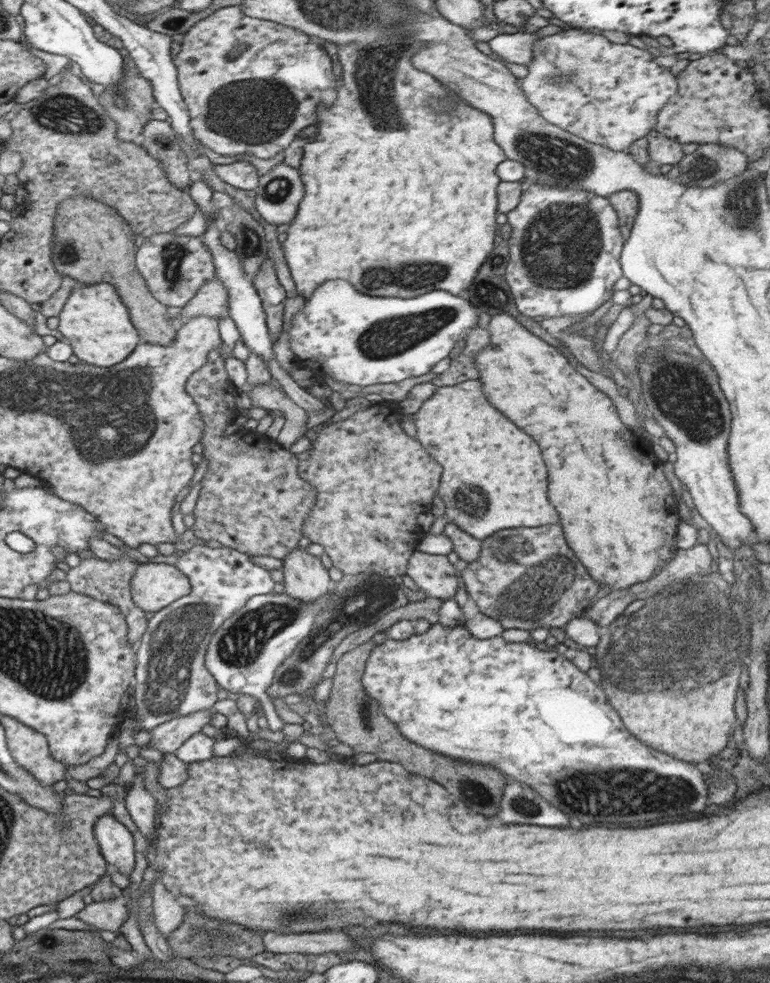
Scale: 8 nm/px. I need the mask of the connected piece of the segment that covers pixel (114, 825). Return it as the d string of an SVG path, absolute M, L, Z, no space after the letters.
M103 815L96 820L95 838L108 865L128 877L135 868L133 834L114 816Z

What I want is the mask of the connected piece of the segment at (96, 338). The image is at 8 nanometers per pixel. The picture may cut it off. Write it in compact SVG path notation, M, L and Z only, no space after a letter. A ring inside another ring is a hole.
M110 282L80 284L69 296L58 318L60 322L57 330L71 344L73 354L82 363L99 368L112 368L127 360L139 346L140 338L129 308Z

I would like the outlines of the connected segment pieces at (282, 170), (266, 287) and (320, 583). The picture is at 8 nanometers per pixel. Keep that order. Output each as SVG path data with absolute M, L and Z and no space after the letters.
M282 162L261 176L256 190L256 210L270 224L290 224L303 196L304 184L299 168Z
M267 257L262 262L260 270L251 279L265 310L269 336L272 336L272 340L276 340L283 332L284 301L287 297L284 287L276 278L276 270L270 258Z
M306 548L292 549L283 559L282 570L284 593L306 605L322 599L333 585L320 557L310 554Z

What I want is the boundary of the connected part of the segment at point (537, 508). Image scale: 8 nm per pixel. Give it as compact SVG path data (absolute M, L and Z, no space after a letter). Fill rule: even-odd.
M479 379L438 387L417 411L415 426L415 439L444 468L438 496L446 505L448 523L482 540L506 528L558 522L546 496L548 472L538 444L484 398Z

